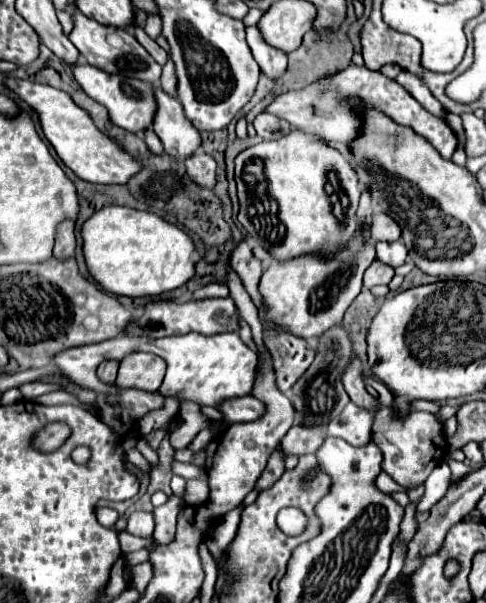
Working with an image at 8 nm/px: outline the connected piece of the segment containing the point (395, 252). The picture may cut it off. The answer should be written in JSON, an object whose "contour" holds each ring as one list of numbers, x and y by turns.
{"contour":[[402,241,376,245,376,259,380,259,386,265,400,267,406,261,406,255,408,255,408,249,406,249,406,245,402,245]]}

